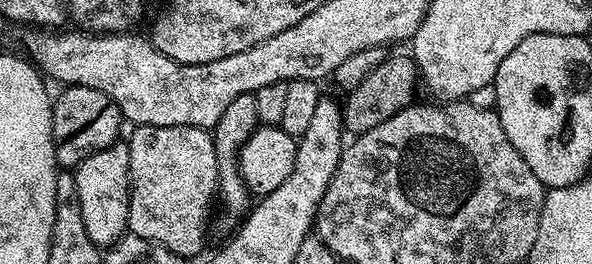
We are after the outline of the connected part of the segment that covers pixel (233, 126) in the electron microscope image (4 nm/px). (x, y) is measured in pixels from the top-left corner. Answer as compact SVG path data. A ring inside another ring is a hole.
M242 94L242 98L234 98L222 118L218 118L214 129L216 142L216 161L218 162L218 211L214 216L214 228L223 234L231 234L236 231L241 220L250 211L250 193L244 185L244 179L240 173L240 151L248 139L253 136L260 124L258 118L258 105L254 102L253 94Z

